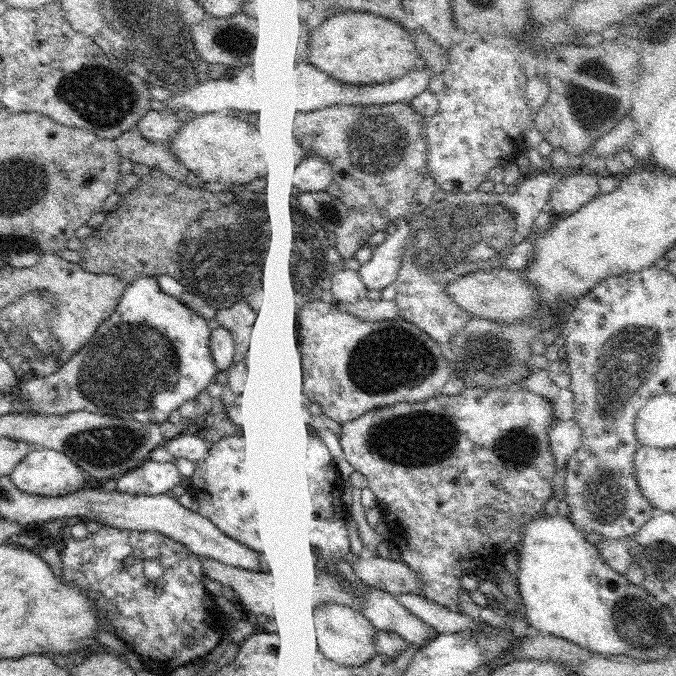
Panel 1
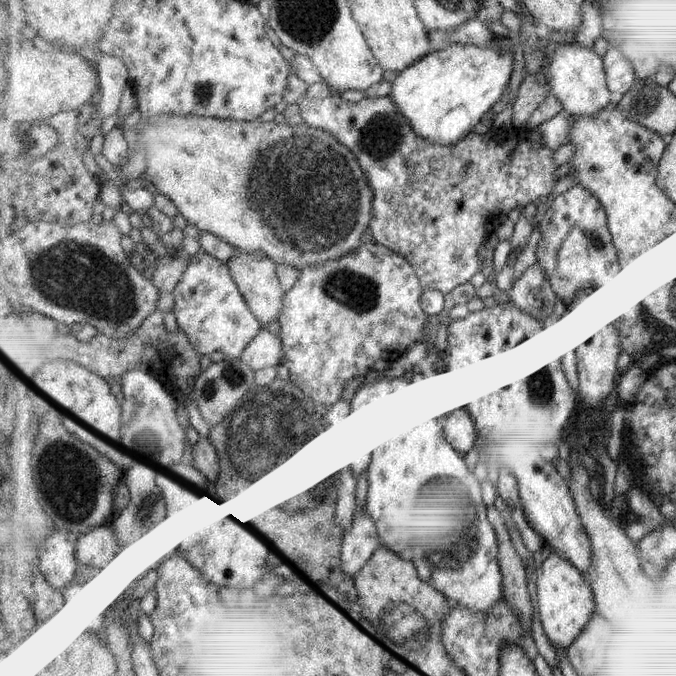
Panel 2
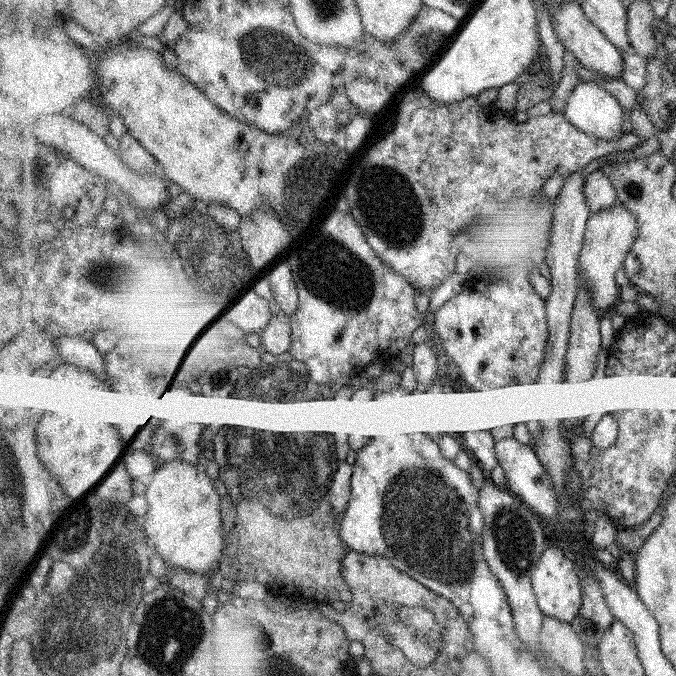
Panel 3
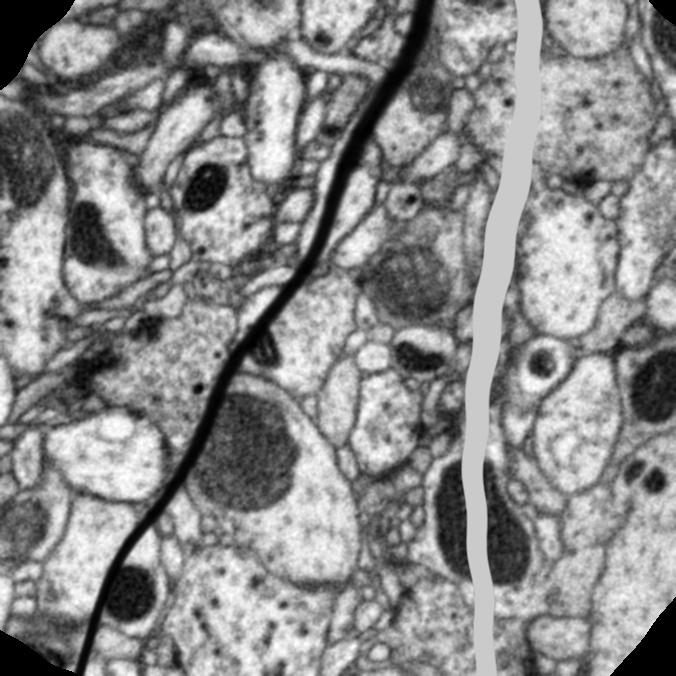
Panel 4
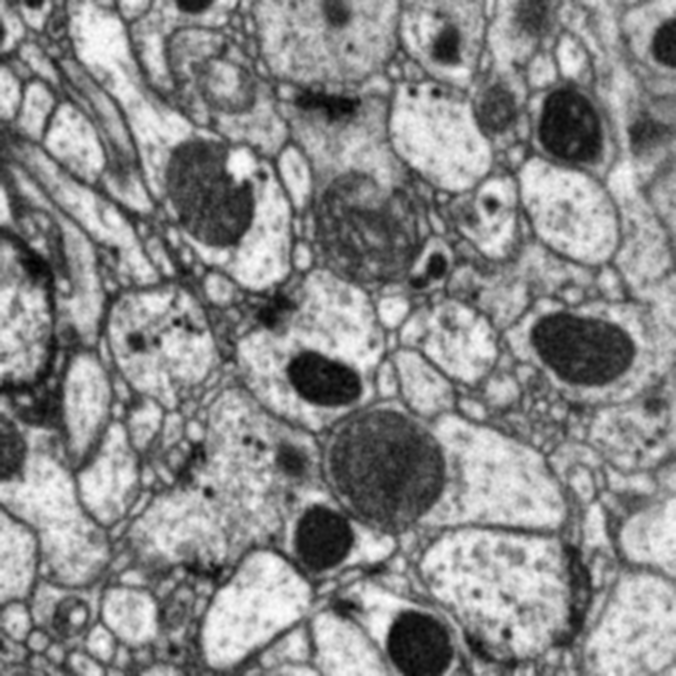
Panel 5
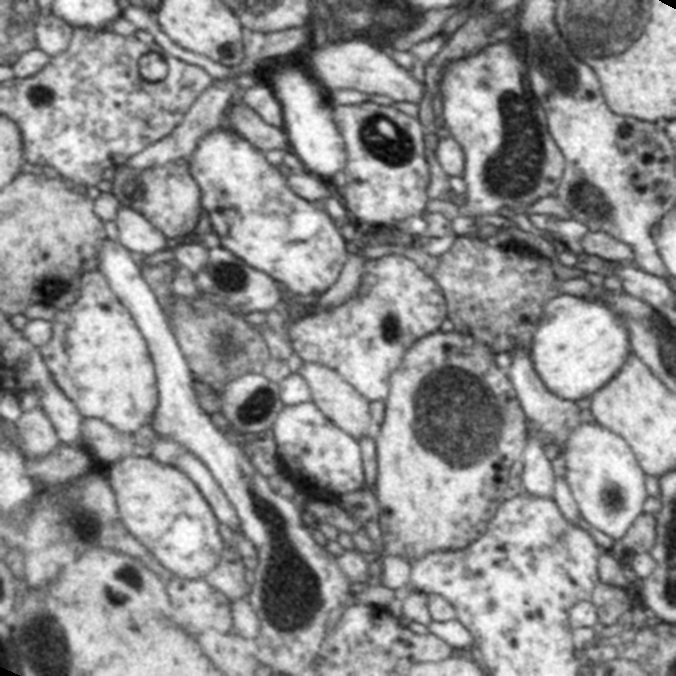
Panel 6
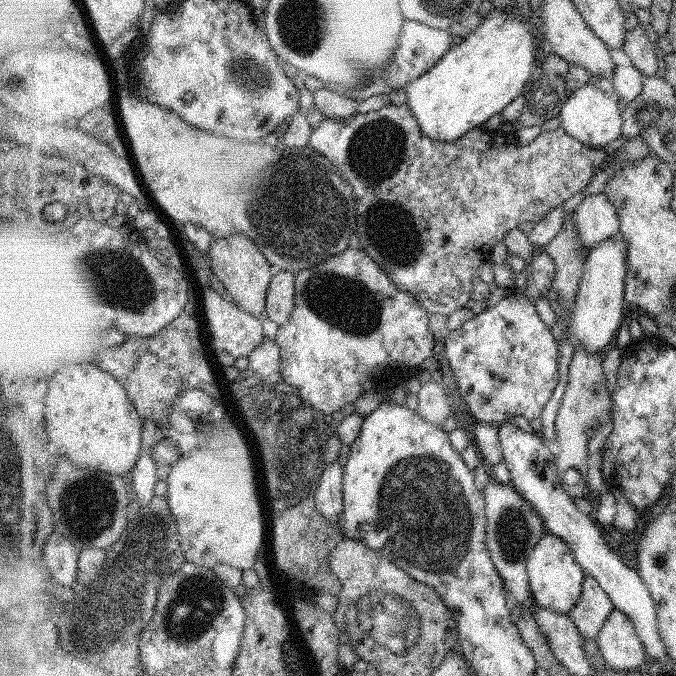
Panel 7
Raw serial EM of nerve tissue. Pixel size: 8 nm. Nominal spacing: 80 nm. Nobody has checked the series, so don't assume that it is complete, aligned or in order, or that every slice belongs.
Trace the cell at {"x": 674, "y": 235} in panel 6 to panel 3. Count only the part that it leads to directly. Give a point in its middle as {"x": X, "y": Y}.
{"x": 594, "y": 110}

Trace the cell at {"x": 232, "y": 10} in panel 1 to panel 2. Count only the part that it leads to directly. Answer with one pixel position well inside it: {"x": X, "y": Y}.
{"x": 58, "y": 553}

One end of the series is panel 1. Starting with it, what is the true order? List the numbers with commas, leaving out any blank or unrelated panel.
1, 3, 7, 5, 2, 4, 6

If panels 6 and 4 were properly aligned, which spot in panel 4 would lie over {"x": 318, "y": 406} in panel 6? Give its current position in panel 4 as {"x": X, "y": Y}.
{"x": 360, "y": 383}

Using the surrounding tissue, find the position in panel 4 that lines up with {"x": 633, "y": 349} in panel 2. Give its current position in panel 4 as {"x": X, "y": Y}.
{"x": 108, "y": 159}

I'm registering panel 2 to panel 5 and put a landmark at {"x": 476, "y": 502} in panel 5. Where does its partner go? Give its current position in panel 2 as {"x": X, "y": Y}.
{"x": 221, "y": 145}

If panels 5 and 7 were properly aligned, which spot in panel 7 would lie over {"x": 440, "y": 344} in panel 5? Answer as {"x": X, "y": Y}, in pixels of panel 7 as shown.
{"x": 220, "y": 320}

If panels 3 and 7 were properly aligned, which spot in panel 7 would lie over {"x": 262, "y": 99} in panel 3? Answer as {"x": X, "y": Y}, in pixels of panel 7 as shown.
{"x": 240, "y": 116}

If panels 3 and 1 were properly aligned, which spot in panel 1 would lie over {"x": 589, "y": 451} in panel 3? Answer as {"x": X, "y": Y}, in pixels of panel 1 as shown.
{"x": 143, "y": 548}

